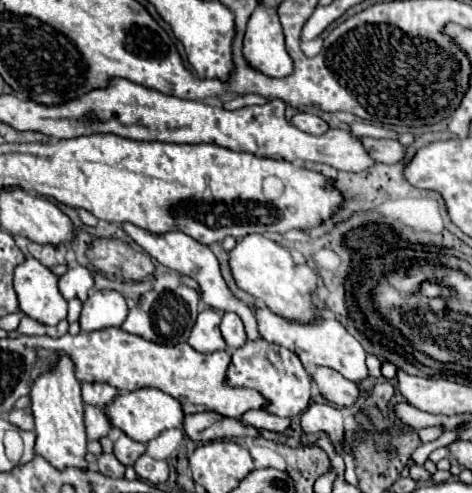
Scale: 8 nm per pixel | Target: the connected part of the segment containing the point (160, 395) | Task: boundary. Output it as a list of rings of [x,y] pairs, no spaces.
[[[138,388],[128,394],[118,394],[104,408],[104,414],[108,416],[112,426],[120,428],[124,434],[128,434],[136,442],[148,442],[148,440],[156,438],[162,430],[168,430],[168,428],[180,428],[182,420],[184,420],[180,402],[156,388]]]

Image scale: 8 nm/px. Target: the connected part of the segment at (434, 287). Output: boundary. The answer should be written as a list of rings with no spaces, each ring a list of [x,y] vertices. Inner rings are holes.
[[[422,284],[422,294],[428,298],[436,298],[436,296],[448,296],[452,292],[448,288],[438,286],[438,284]]]

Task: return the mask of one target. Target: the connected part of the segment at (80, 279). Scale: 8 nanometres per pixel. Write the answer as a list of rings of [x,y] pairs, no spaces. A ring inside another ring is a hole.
[[[82,266],[68,268],[68,272],[58,278],[58,288],[66,300],[80,298],[84,302],[88,298],[90,290],[94,288],[92,272],[88,268],[82,268]]]

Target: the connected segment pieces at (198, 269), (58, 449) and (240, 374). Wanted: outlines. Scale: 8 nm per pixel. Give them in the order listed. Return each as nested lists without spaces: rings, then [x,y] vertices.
[[[124,224],[124,230],[126,234],[140,246],[144,248],[152,258],[156,258],[160,264],[164,264],[166,268],[172,268],[176,272],[186,272],[190,278],[194,278],[198,284],[200,284],[200,298],[204,304],[208,304],[210,308],[216,308],[216,310],[224,310],[224,312],[236,312],[244,326],[246,326],[246,334],[248,334],[248,340],[256,340],[260,338],[258,334],[258,328],[256,328],[256,318],[252,314],[252,310],[240,302],[232,290],[228,288],[228,284],[224,282],[222,274],[220,274],[220,266],[218,266],[218,260],[216,256],[212,254],[212,250],[206,246],[206,244],[200,244],[196,242],[194,238],[188,238],[188,234],[180,234],[178,230],[174,232],[164,232],[164,234],[154,234],[150,230],[144,230],[144,228],[138,228],[134,224]]]
[[[60,352],[58,360],[50,364],[48,372],[38,376],[30,392],[32,412],[36,420],[36,454],[44,456],[56,468],[86,468],[86,434],[84,434],[84,402],[80,396],[80,382],[76,378],[74,362]]]
[[[262,338],[256,342],[246,342],[242,348],[232,352],[232,362],[228,366],[228,384],[258,390],[270,402],[266,412],[272,412],[276,416],[294,418],[310,406],[312,380],[306,374],[300,358],[278,344],[264,342]]]

